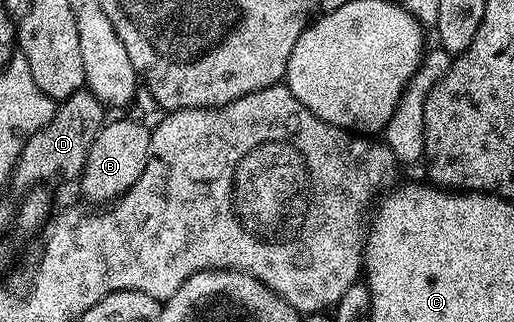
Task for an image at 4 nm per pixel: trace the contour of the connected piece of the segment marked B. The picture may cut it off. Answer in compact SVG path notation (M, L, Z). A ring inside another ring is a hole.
M112 120L103 123L102 129L98 131L88 150L86 165L82 167L80 185L82 184L82 196L86 200L106 200L102 202L117 200L134 185L136 178L140 178L140 174L144 174L144 166L148 162L151 129L145 128L138 120Z

